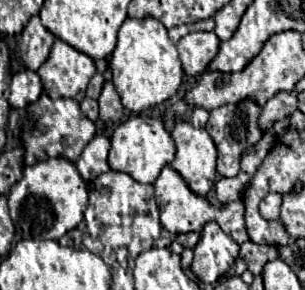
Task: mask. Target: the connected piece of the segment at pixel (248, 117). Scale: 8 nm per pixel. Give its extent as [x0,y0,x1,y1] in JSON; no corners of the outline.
[205,98,263,178]

